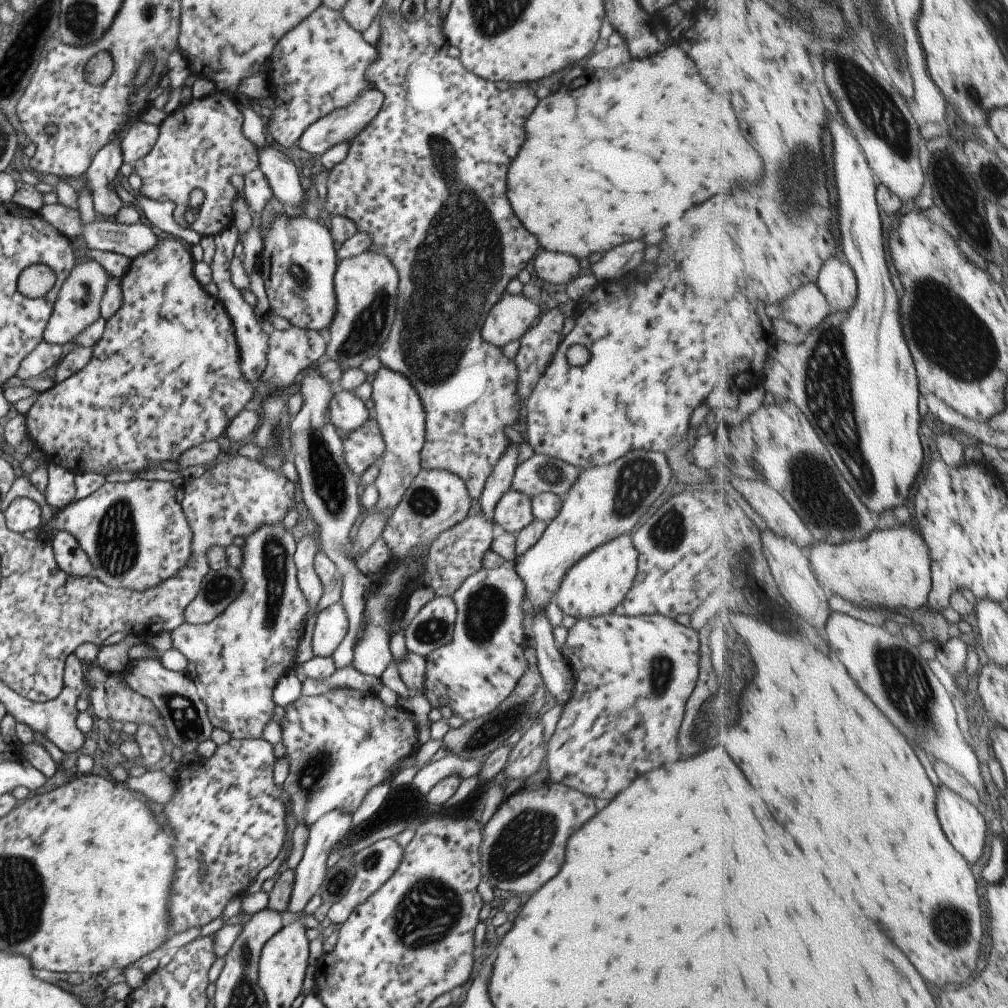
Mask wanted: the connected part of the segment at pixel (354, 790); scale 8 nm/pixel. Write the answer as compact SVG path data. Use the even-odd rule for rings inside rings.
M356 689L300 695L284 709L281 730L289 774L282 790L290 799L294 820L306 828L330 812L354 814L372 786L394 778L394 768L419 747L418 728L406 709L398 705L388 708L376 695Z

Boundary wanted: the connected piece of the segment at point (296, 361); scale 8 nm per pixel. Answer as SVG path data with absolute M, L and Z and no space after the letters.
M291 325L286 330L274 330L268 334L267 365L262 380L268 384L269 390L295 389L304 372L322 361L326 353L326 340L318 331L298 328Z

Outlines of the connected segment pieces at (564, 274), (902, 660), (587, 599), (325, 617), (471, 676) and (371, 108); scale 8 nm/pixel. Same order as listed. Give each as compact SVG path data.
M542 248L539 249L537 254L534 257L534 262L532 262L532 266L534 266L534 270L538 278L540 278L541 284L548 282L553 285L563 284L566 282L570 282L571 280L578 277L580 274L584 272L582 268L580 268L579 260L576 260L574 256L570 256L569 254L544 250Z
M837 611L832 613L826 633L842 662L850 668L850 674L862 684L862 688L866 688L866 692L870 692L870 696L874 696L874 702L894 720L894 724L910 736L910 744L922 746L926 752L938 756L938 760L946 760L978 791L986 790L988 782L982 772L983 762L960 728L958 710L952 702L953 694L940 682L920 648L910 644L904 635L898 636L886 628Z
M622 534L598 548L590 554L582 556L564 576L560 582L558 592L553 600L557 602L564 615L574 618L586 619L592 616L604 616L612 612L618 604L622 604L626 592L634 582L638 570L638 551L628 534Z
M341 602L325 607L316 616L312 632L313 656L328 658L338 648L338 645L348 629L346 612Z
M511 564L492 570L482 567L451 597L456 604L453 636L448 644L426 656L421 694L432 708L448 707L452 714L468 721L498 708L528 668L524 658L529 643L524 582Z
M370 87L366 92L362 92L362 96L358 96L352 104L332 110L328 116L320 118L316 124L309 126L298 140L299 148L312 155L322 156L326 150L330 150L336 144L351 143L368 124L373 122L374 116L380 112L383 104L384 94L380 90Z

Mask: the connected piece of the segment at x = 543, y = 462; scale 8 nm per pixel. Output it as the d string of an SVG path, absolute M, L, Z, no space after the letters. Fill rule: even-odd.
M534 453L530 458L524 460L516 467L514 478L512 478L512 486L510 490L521 492L524 496L536 496L542 492L554 492L561 499L564 499L566 492L572 488L572 484L578 480L580 469L572 466L567 462L562 462L558 458L539 455Z

